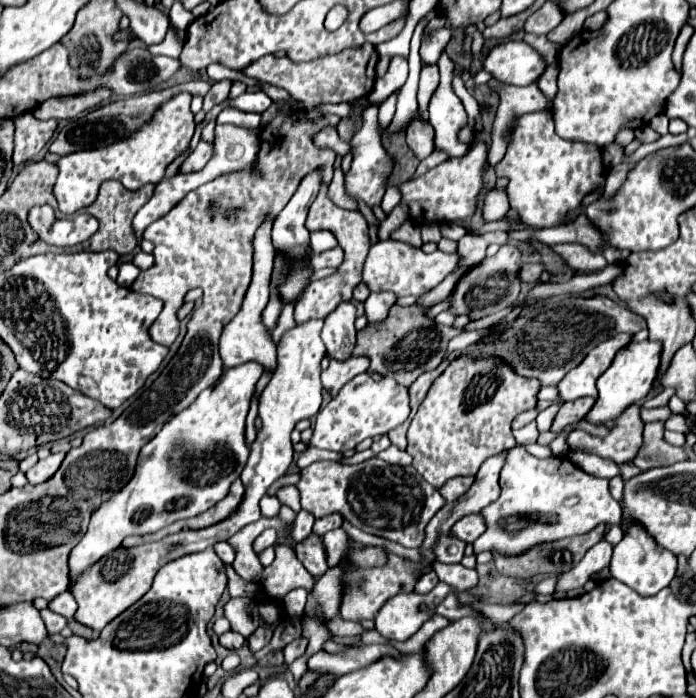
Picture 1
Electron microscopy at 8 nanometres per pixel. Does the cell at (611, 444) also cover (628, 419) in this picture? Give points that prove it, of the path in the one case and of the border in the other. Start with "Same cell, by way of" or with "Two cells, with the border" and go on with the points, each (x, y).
Same cell, by way of (620, 432)

